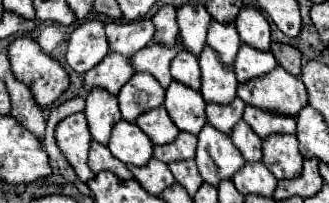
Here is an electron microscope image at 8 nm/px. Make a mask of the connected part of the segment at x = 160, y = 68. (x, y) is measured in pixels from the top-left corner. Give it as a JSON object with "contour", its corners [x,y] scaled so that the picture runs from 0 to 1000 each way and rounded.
{"contour":[[[538,202],[538,222],[526,241],[514,241],[508,222],[489,222],[489,212],[465,212],[465,222],[416,251],[416,271],[404,271],[398,300],[404,300],[410,350],[447,350],[489,409],[489,429],[514,429],[514,409],[526,389],[514,360],[514,310],[550,241],[556,241],[550,202]]]}

